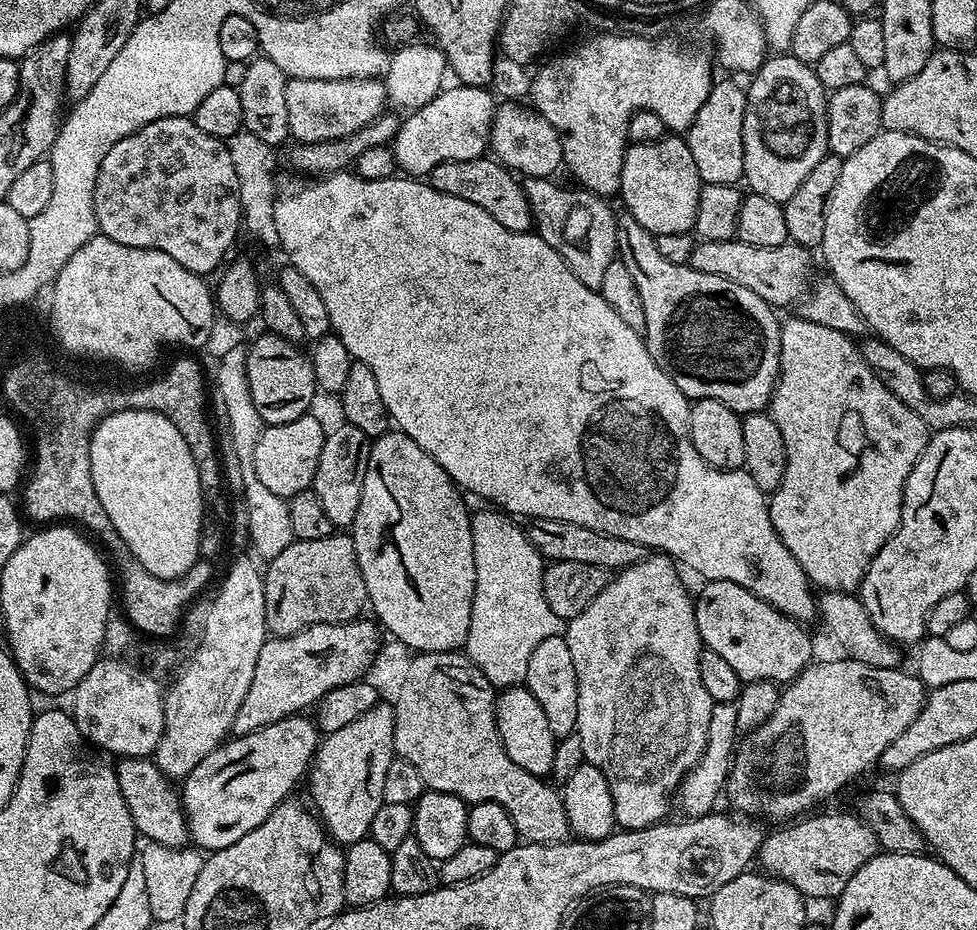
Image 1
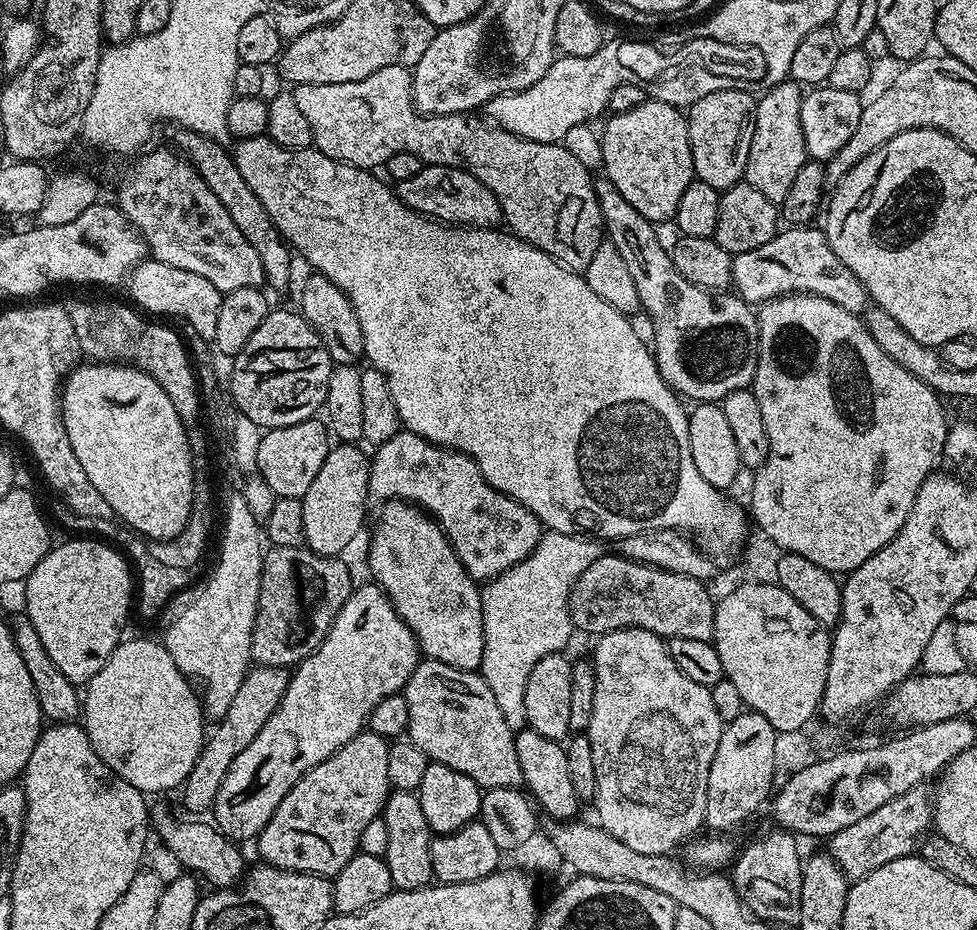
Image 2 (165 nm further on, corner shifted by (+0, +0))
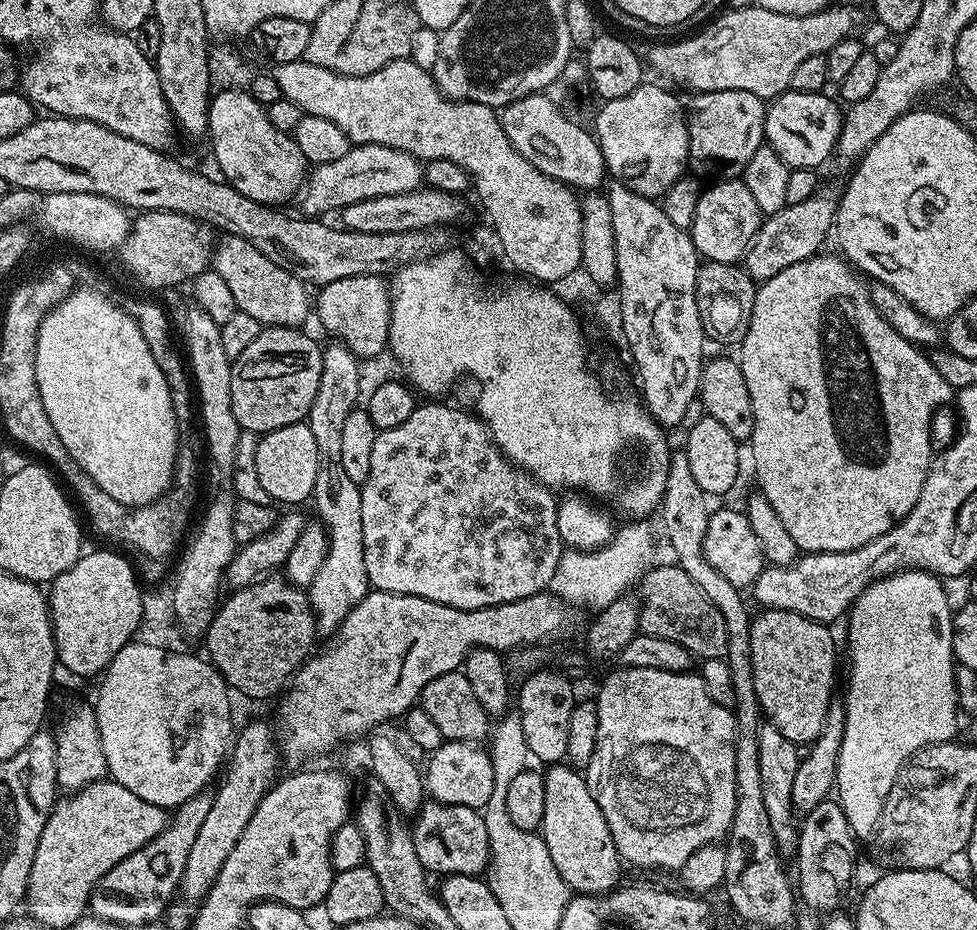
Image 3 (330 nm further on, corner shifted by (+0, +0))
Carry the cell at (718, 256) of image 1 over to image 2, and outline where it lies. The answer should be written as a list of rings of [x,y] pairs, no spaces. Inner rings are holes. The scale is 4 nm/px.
[[[788,226],[777,231],[766,246],[758,246],[758,250],[746,250],[746,254],[738,254],[732,258],[732,283],[735,295],[742,300],[747,300],[753,306],[765,304],[779,296],[790,296],[798,292],[807,292],[810,296],[821,296],[838,306],[842,310],[850,310],[857,314],[863,313],[869,307],[868,291],[854,278],[854,270],[834,254],[830,242],[823,230],[816,226]]]

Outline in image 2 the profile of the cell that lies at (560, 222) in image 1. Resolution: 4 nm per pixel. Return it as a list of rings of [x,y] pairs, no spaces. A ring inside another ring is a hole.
[[[395,64],[394,66],[385,66],[383,70],[378,70],[378,74],[370,74],[370,78],[362,78],[358,82],[338,82],[330,86],[298,84],[291,89],[291,94],[294,102],[298,102],[298,110],[302,110],[303,116],[306,117],[306,122],[310,122],[310,134],[312,135],[312,143],[316,151],[326,154],[326,158],[334,158],[338,162],[349,164],[355,168],[376,170],[376,168],[379,169],[384,165],[394,154],[409,152],[417,156],[419,160],[424,161],[425,164],[454,166],[455,168],[466,170],[470,174],[474,174],[474,178],[478,178],[478,182],[482,182],[482,186],[486,186],[486,190],[490,190],[490,194],[494,194],[494,198],[498,198],[498,206],[504,215],[503,223],[506,225],[507,231],[511,232],[518,239],[525,240],[527,244],[534,245],[538,250],[550,254],[558,263],[565,264],[573,272],[583,273],[584,268],[590,266],[590,258],[594,258],[594,250],[598,250],[600,241],[605,239],[606,233],[604,223],[602,222],[602,214],[598,210],[598,198],[594,194],[594,176],[588,173],[587,166],[570,149],[564,148],[568,146],[565,146],[563,143],[543,144],[542,142],[527,140],[518,134],[510,134],[505,128],[500,128],[497,124],[491,123],[476,114],[426,116],[423,112],[416,109],[412,101],[412,74],[409,69]]]

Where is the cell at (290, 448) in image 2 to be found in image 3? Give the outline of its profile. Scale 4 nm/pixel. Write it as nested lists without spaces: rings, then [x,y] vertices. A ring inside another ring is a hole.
[[[307,422],[263,433],[256,442],[254,466],[258,470],[258,482],[262,482],[262,490],[266,490],[269,501],[277,505],[288,504],[284,506],[300,506],[296,504],[307,501],[314,490],[314,478],[318,475],[318,446]]]

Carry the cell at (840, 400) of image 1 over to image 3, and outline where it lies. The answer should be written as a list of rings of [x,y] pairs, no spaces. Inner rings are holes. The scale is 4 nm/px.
[[[817,254],[808,260],[794,262],[794,266],[786,266],[782,274],[774,274],[774,278],[763,281],[757,287],[754,314],[750,314],[746,338],[738,346],[738,363],[742,378],[746,378],[746,390],[750,390],[750,406],[754,406],[754,434],[750,447],[752,464],[756,467],[755,487],[769,499],[770,506],[774,506],[790,538],[794,538],[794,542],[804,554],[858,550],[866,546],[866,542],[882,538],[886,530],[898,526],[898,522],[902,522],[906,514],[914,510],[914,502],[918,502],[918,494],[922,494],[928,468],[934,459],[932,415],[954,396],[954,390],[946,382],[946,378],[942,378],[940,371],[932,365],[929,353],[902,338],[902,334],[898,334],[898,330],[894,330],[894,326],[890,326],[890,322],[882,318],[872,301],[869,285],[853,271],[847,259],[839,255],[824,255]]]

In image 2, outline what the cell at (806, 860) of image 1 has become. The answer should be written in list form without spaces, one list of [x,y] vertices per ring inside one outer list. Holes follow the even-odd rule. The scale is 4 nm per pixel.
[[[921,786],[906,790],[906,794],[902,794],[898,798],[890,798],[890,802],[886,802],[886,806],[878,806],[878,810],[874,810],[874,814],[866,814],[866,818],[854,822],[854,826],[846,826],[846,830],[831,836],[827,841],[827,851],[836,859],[836,865],[842,869],[849,881],[861,880],[866,874],[878,870],[878,866],[886,866],[886,862],[894,862],[903,856],[911,856],[919,849],[926,833],[934,824],[932,800],[929,789],[928,792],[926,789],[927,787]]]

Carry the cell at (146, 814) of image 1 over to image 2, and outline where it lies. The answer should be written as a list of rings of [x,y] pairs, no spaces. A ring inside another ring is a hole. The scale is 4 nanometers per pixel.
[[[172,816],[155,817],[154,832],[160,835],[162,843],[168,847],[168,852],[181,864],[181,869],[195,874],[205,885],[213,889],[230,888],[240,883],[246,875],[246,863],[240,853],[241,845],[235,840],[229,840],[219,828],[211,823],[203,824],[203,819],[175,820]]]

